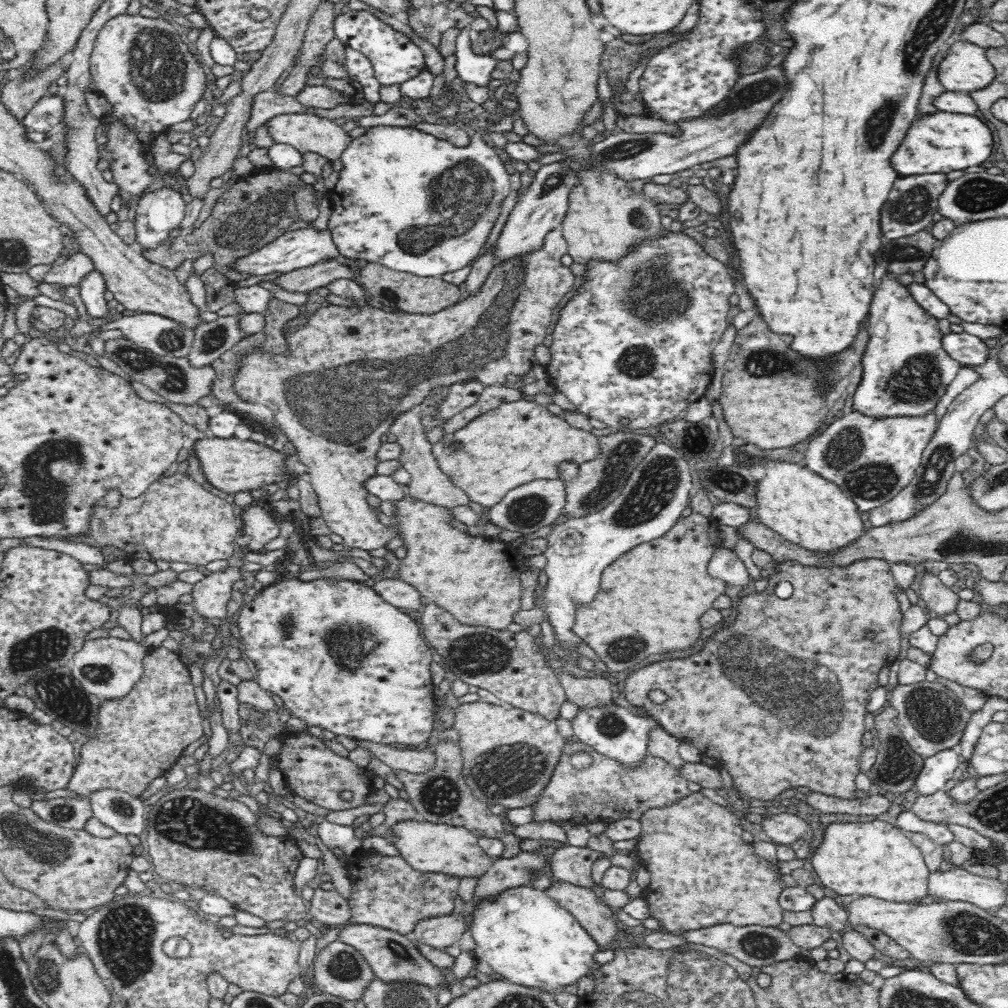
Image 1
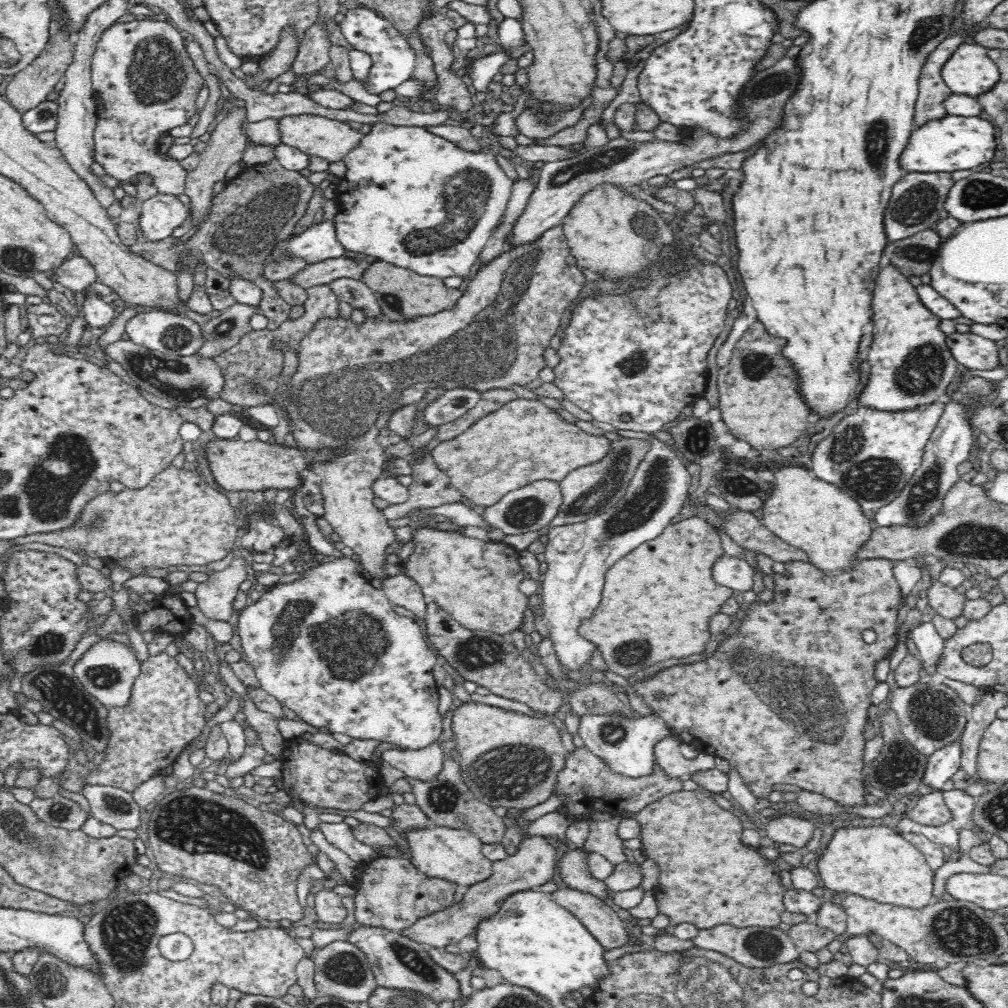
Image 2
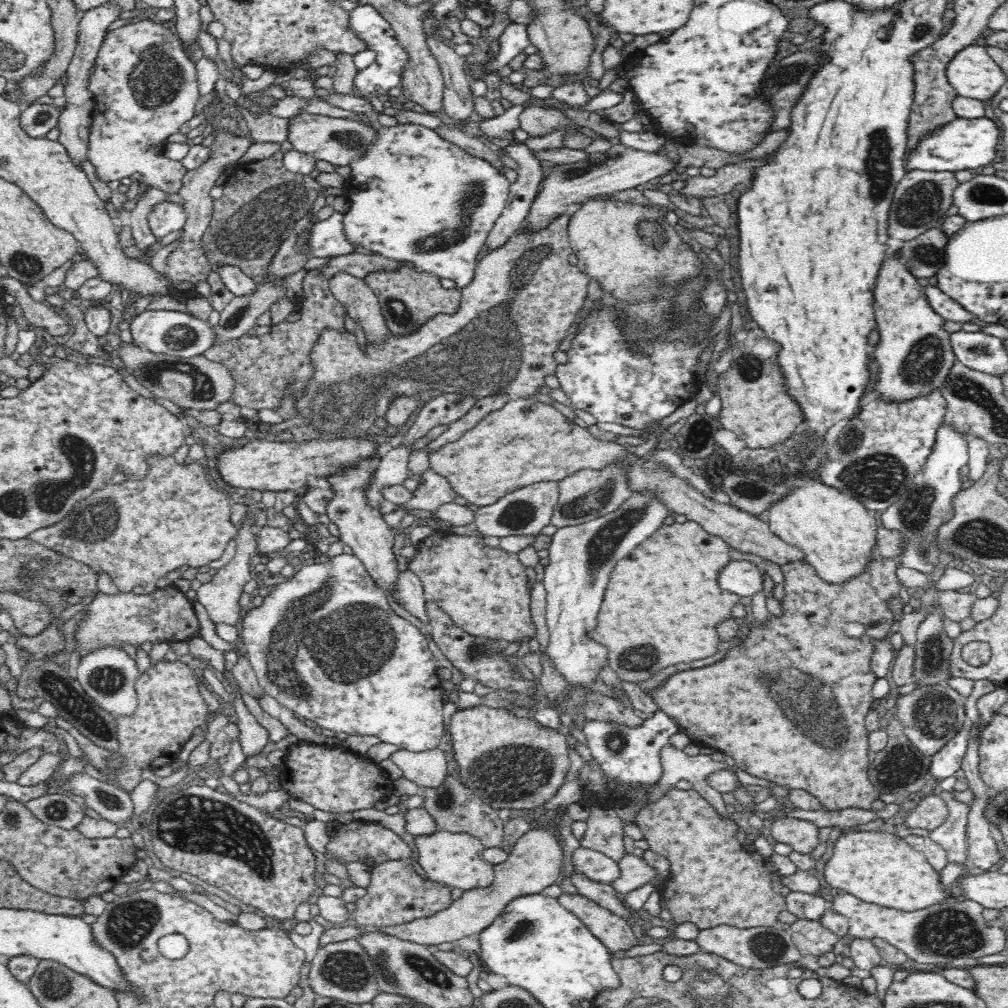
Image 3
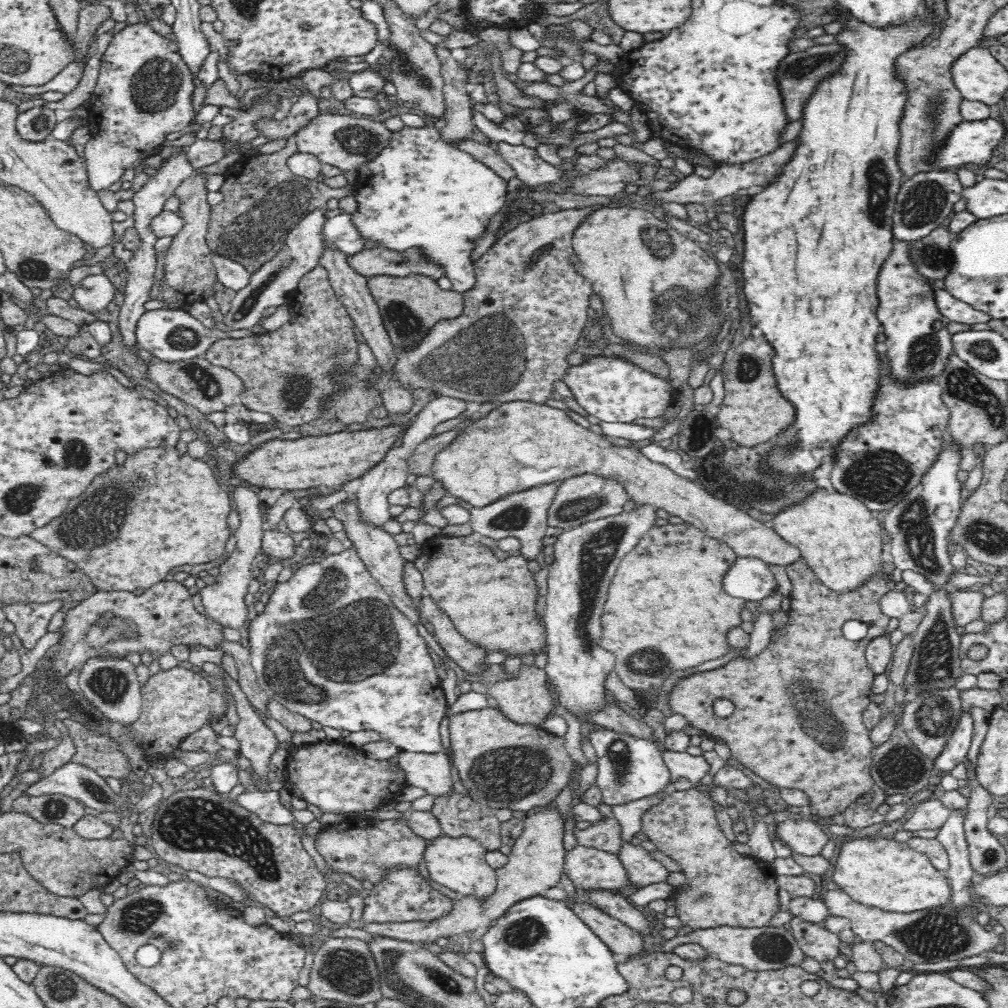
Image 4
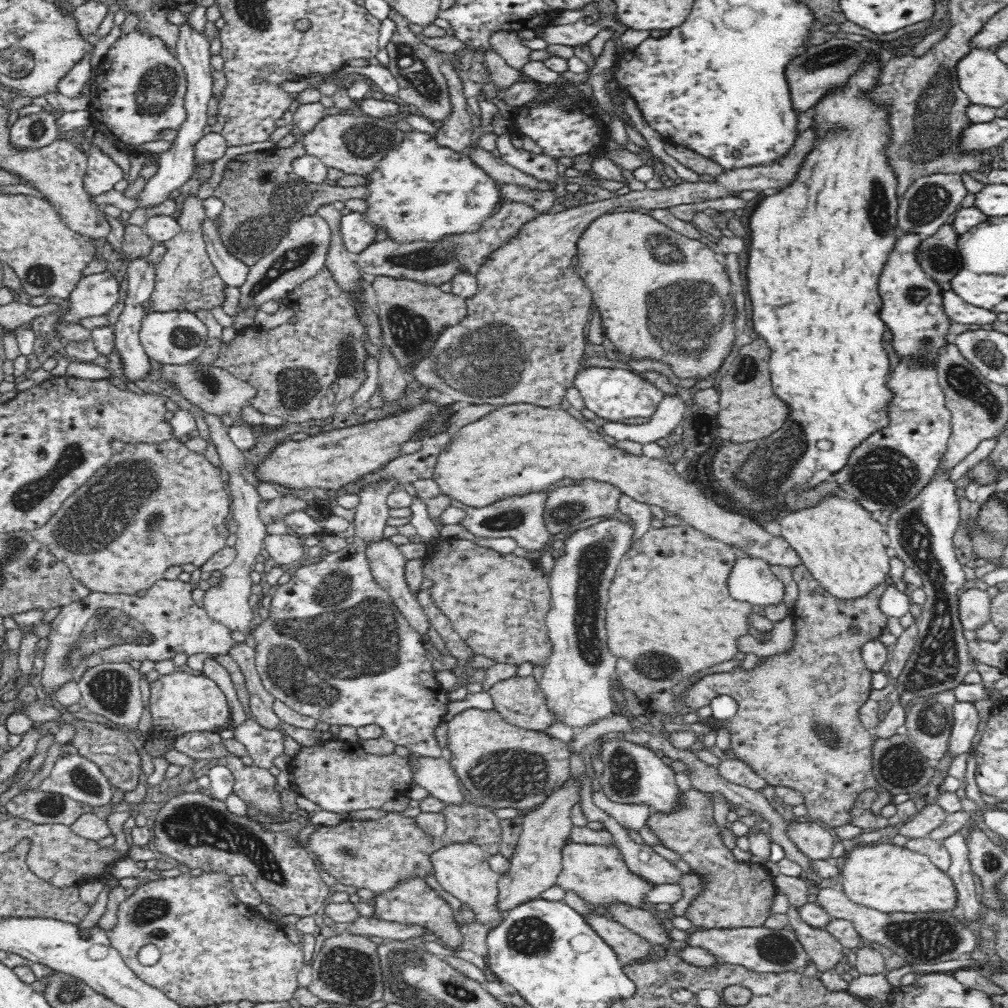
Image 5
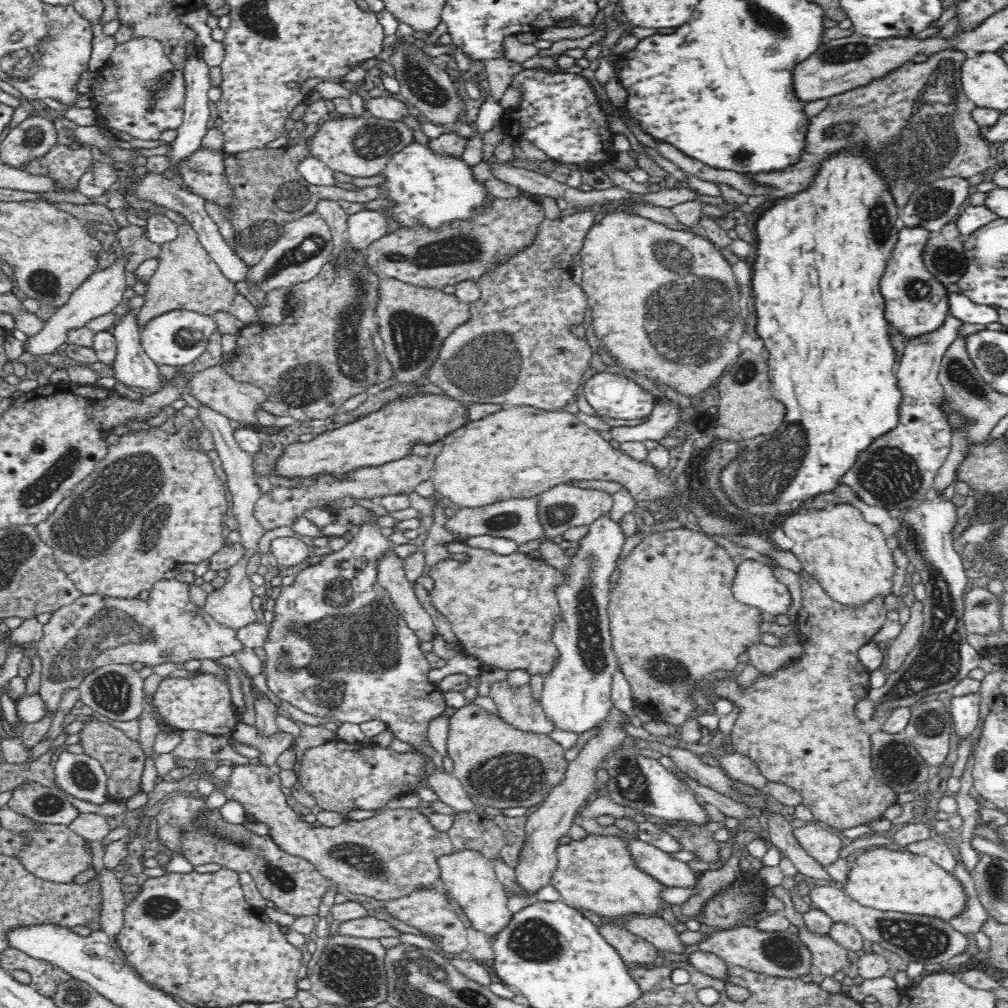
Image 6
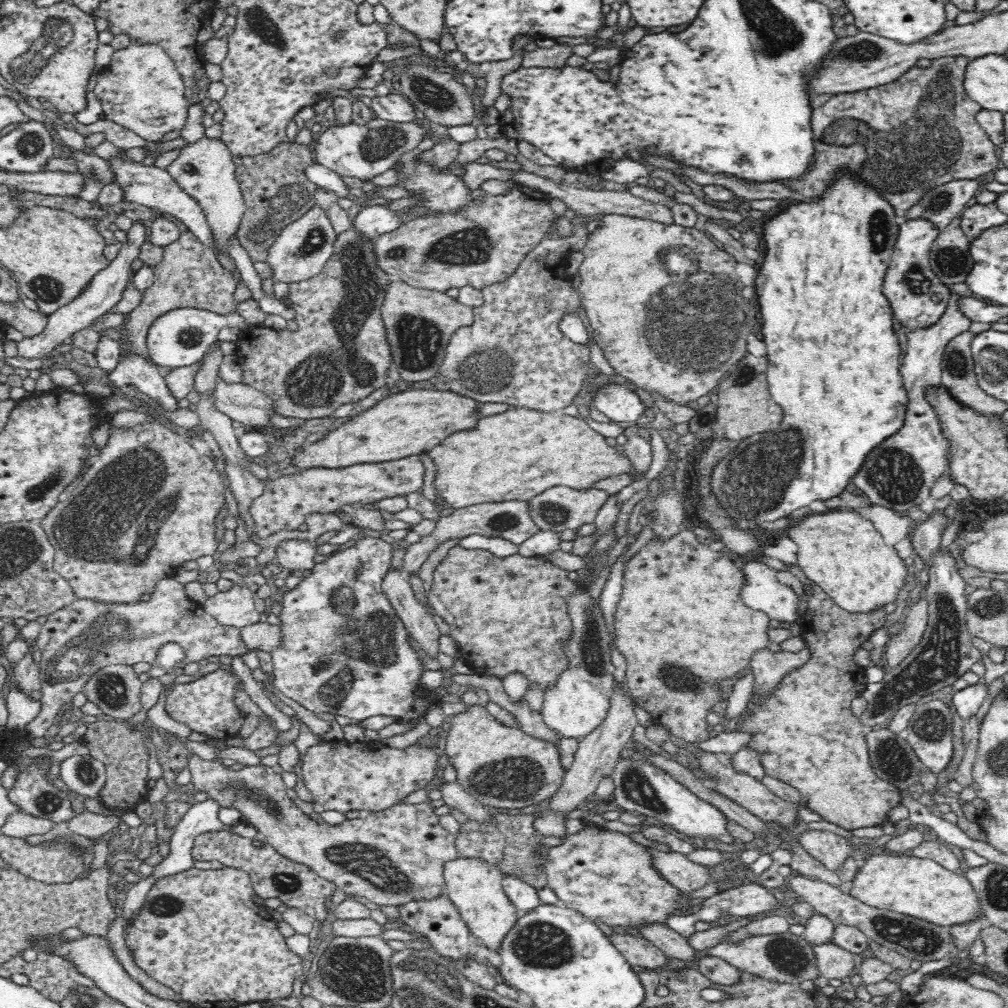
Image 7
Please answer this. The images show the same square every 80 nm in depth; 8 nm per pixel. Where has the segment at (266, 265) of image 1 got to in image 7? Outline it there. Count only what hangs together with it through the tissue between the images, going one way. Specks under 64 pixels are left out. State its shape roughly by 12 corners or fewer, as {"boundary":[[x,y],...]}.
{"boundary":[[383,205],[360,209],[354,231],[370,241],[402,224]]}

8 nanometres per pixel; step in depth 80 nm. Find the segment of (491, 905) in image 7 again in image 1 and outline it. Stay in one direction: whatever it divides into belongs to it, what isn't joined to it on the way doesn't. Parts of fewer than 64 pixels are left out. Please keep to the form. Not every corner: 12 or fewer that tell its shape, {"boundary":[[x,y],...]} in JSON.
{"boundary":[[402,820],[388,842],[420,872],[482,876],[492,859],[462,826]]}

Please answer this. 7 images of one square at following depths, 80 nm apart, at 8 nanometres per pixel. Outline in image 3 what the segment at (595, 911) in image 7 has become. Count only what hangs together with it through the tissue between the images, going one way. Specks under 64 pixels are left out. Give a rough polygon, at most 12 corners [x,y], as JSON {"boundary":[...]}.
{"boundary":[[576,848],[573,870],[609,884],[620,876],[618,863],[588,848]]}

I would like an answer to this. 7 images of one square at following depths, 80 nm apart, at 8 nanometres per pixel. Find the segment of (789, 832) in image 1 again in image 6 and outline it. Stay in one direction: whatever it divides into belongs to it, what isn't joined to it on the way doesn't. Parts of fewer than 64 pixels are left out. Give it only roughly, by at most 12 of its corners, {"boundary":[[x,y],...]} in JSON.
{"boundary":[[810,823],[792,830],[800,847],[826,866],[842,840]]}

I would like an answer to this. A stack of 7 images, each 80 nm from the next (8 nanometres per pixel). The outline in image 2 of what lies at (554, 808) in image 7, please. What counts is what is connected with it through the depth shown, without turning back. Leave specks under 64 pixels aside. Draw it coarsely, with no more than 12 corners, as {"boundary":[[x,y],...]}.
{"boundary":[[546,838],[514,856],[469,886],[462,904],[401,932],[444,948],[477,930],[512,892],[537,890],[556,872]]}

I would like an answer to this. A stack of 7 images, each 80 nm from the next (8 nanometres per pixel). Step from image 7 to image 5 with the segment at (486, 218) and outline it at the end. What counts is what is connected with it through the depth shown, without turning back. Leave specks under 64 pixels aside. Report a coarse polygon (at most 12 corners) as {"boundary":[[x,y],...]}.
{"boundary":[[501,203],[476,232],[437,243],[372,243],[355,263],[368,278],[438,286],[475,275],[490,252],[534,220]]}

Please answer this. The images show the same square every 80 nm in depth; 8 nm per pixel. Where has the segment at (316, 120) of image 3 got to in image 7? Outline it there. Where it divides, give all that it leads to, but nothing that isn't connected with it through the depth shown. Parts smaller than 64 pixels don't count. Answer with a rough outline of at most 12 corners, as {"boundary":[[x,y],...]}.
{"boundary":[[375,117],[314,137],[318,164],[365,181],[428,132]]}

